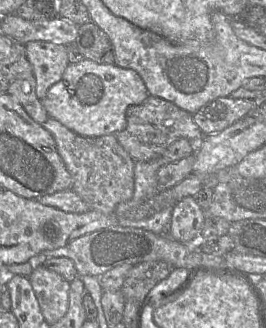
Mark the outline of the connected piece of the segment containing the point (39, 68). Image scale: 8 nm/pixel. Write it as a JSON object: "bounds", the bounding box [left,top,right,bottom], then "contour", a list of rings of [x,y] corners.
{"bounds":[25,41,69,100],"contour":[[[31,41],[25,45],[26,56],[36,79],[36,95],[42,100],[52,85],[63,76],[69,65],[66,46],[46,41]]]}

